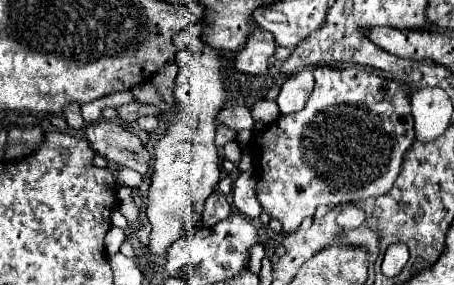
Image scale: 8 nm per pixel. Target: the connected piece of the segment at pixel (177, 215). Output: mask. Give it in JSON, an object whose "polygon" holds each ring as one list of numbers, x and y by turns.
{"polygon":[[197,21,189,29,175,35,179,67,175,79,175,119,167,125,163,137,155,145,155,165,151,187,147,195,145,215,151,223,151,235,147,253,151,261,159,255,165,255,167,247,179,237,193,231,201,221,205,199,213,193,215,185,221,179,219,171,219,151,215,145,215,131,219,127,217,115,227,103,227,89,221,75,221,51,207,45,201,35,207,23]]}

